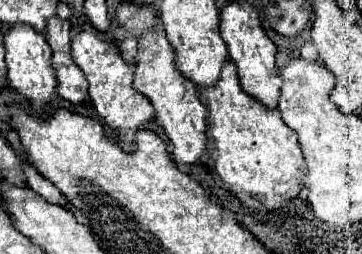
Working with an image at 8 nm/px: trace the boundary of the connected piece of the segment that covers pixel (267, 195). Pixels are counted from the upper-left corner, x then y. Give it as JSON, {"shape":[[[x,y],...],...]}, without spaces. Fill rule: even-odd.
{"shape":[[[226,60],[226,64],[222,66],[220,80],[216,86],[198,88],[198,98],[208,108],[208,118],[206,118],[208,148],[204,164],[214,172],[218,186],[232,192],[242,206],[252,208],[256,212],[280,210],[288,206],[292,200],[296,200],[304,190],[302,176],[306,174],[306,164],[298,146],[298,138],[288,126],[284,126],[278,110],[264,110],[258,100],[246,96],[246,92],[240,88],[240,82],[236,78],[236,68],[232,66],[230,60]]]}

